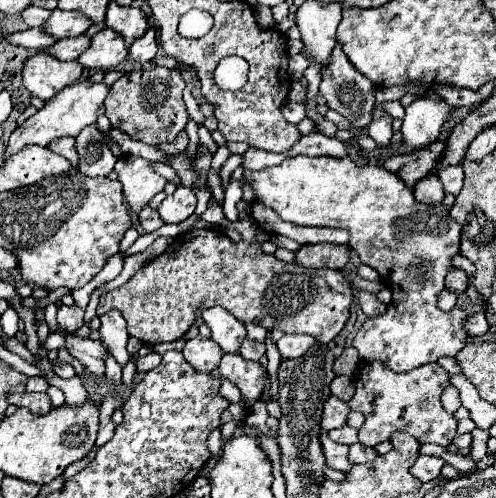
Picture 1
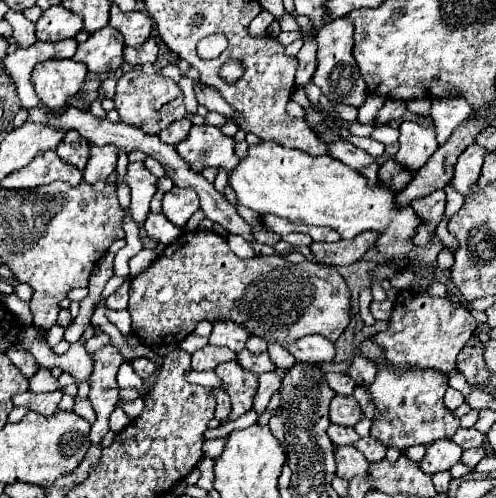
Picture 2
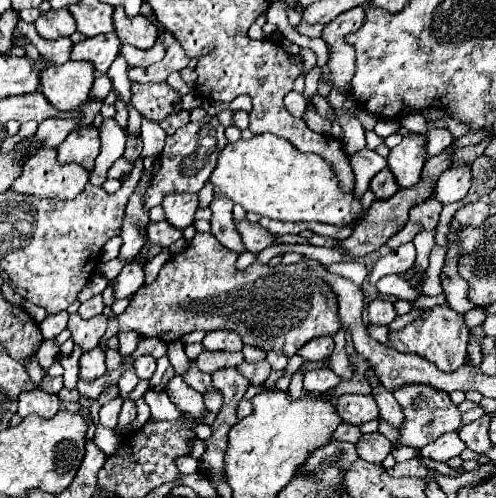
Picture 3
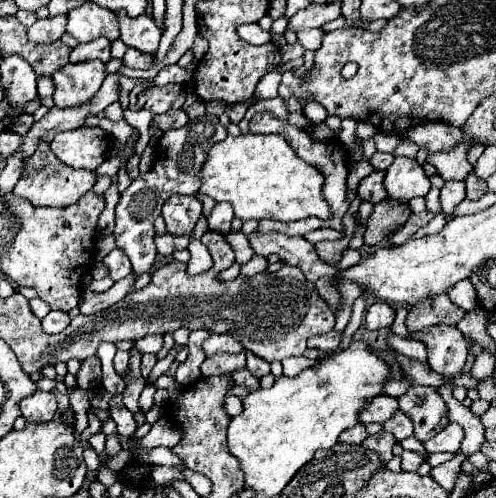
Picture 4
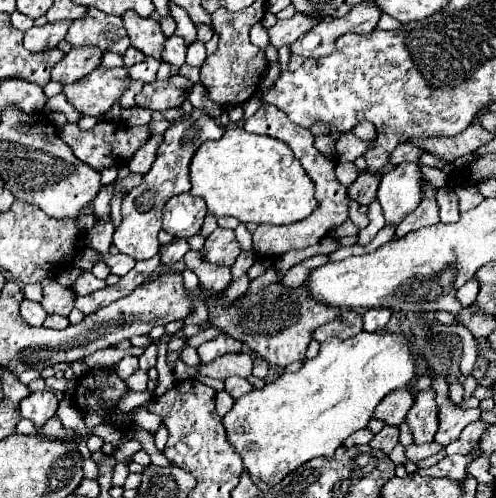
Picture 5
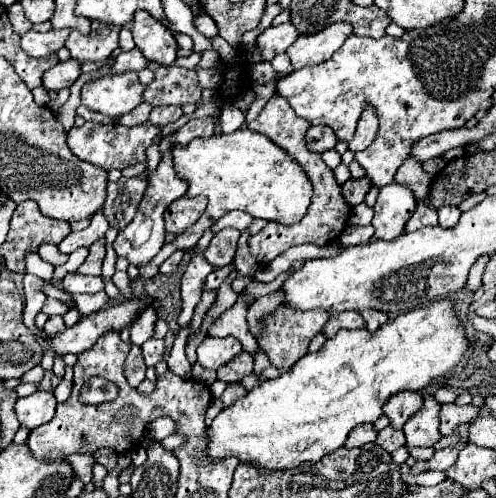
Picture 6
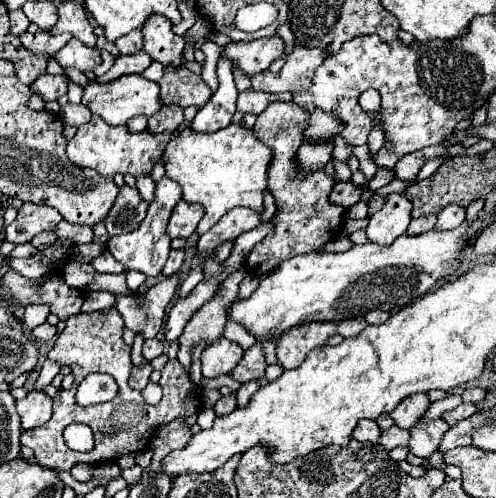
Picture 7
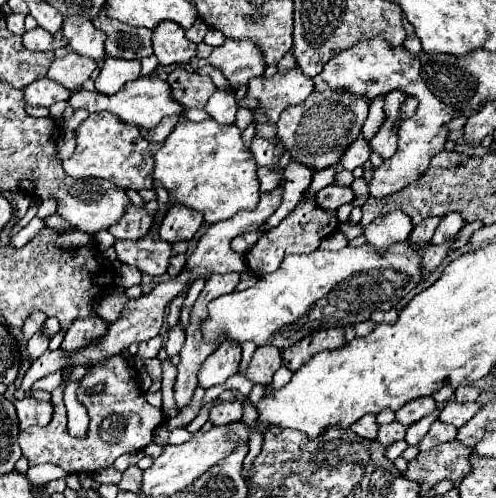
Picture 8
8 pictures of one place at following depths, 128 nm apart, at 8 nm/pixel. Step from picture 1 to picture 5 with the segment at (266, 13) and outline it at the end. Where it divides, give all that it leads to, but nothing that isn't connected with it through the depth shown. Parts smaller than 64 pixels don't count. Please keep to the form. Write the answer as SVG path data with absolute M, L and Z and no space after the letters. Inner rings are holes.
M254 24L252 30L250 30L250 42L254 46L260 46L260 48L266 48L268 46L268 32L262 24Z

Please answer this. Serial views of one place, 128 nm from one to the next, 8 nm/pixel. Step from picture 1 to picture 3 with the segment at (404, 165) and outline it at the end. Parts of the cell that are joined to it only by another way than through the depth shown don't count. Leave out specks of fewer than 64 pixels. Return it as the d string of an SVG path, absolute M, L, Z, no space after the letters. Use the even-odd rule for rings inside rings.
M384 168L382 172L378 172L378 174L372 178L370 188L372 188L374 196L376 196L378 200L382 200L382 198L390 198L400 186L398 186L394 174L392 174L388 168Z

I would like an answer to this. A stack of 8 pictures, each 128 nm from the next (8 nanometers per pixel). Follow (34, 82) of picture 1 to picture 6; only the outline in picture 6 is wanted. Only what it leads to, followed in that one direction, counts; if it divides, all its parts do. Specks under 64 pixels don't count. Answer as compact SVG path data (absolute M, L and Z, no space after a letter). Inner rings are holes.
M108 72L102 78L84 82L82 104L110 118L120 118L142 104L142 90L144 84L138 82L136 72Z

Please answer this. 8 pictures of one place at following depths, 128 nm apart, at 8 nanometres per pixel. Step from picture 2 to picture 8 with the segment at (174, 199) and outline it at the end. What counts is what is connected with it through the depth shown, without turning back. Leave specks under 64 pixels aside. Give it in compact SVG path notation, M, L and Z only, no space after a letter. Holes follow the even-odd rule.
M176 204L160 226L160 238L170 244L180 240L192 240L202 222L202 212Z

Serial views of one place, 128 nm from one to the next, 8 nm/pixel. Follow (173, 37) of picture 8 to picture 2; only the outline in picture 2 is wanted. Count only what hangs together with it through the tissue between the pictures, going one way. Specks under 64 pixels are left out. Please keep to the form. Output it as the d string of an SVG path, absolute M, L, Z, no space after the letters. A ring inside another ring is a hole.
M116 4L110 8L110 26L122 32L126 46L142 46L152 34L152 20L144 12L122 12Z

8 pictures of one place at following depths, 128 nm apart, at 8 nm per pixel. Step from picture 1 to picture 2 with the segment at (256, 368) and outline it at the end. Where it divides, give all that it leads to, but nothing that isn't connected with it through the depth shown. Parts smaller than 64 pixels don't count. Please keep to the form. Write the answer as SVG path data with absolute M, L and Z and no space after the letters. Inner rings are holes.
M238 360L224 362L216 366L214 372L220 376L228 396L232 398L232 412L228 420L234 420L248 412L254 404L254 394L258 390L258 374L244 370Z

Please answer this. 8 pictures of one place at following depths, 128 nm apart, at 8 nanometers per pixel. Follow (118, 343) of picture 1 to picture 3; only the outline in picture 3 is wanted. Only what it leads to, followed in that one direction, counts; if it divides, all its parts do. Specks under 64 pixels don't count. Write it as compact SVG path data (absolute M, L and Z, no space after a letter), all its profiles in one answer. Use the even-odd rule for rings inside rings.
M144 246L142 252L140 252L140 260L124 266L122 272L118 274L116 284L114 284L114 298L116 300L130 298L144 284L144 268L142 268L140 262L146 260L146 254L148 254L148 248ZM150 388L150 390L146 390L144 400L146 400L146 404L150 406L154 420L176 420L176 418L180 418L178 408L170 402L168 394L164 396L162 392L154 392L154 390Z

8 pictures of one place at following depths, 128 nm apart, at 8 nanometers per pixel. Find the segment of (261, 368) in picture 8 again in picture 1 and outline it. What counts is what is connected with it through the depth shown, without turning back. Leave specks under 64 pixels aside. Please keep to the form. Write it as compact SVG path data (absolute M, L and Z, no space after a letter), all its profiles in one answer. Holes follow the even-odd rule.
M200 336L186 340L182 354L184 360L198 372L214 372L222 358L220 348L216 348L216 344L210 338L200 338Z

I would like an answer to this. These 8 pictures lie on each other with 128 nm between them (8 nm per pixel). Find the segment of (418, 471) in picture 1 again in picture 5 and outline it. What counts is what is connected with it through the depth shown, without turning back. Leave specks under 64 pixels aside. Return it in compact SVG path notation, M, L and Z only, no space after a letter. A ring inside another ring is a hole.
M428 368L428 376L432 378L432 388L436 390L436 398L438 398L438 408L440 408L440 426L438 432L434 436L434 442L438 442L440 446L448 446L450 442L458 440L460 432L464 430L464 426L468 426L470 422L480 420L480 408L472 408L472 410L464 410L460 406L456 406L450 398L448 398L448 382L442 374L434 372L434 368Z

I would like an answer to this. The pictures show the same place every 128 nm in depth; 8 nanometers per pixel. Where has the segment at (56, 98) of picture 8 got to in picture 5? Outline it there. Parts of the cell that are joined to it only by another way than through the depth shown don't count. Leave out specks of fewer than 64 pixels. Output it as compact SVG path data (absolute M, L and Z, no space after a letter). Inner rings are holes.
M72 48L52 70L52 80L60 84L72 84L84 78L88 72L100 66L102 54L104 52L100 48Z

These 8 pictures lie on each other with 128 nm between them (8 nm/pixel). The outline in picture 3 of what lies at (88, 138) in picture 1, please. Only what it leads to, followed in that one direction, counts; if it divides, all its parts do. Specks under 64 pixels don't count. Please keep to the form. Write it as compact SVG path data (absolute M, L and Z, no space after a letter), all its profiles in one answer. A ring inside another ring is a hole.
M114 118L102 122L100 142L102 142L102 146L100 146L102 150L100 150L100 154L96 158L94 170L90 172L90 180L88 180L92 186L102 186L110 166L124 154L126 136L124 136L124 130L116 124Z

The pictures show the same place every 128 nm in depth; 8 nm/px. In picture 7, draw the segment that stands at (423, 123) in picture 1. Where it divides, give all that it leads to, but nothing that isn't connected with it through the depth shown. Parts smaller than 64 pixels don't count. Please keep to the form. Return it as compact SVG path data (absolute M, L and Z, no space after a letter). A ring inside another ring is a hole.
M394 192L386 196L388 200L384 206L370 216L366 234L372 242L392 244L398 236L402 236L410 224L410 210L412 202L406 198L404 192Z

